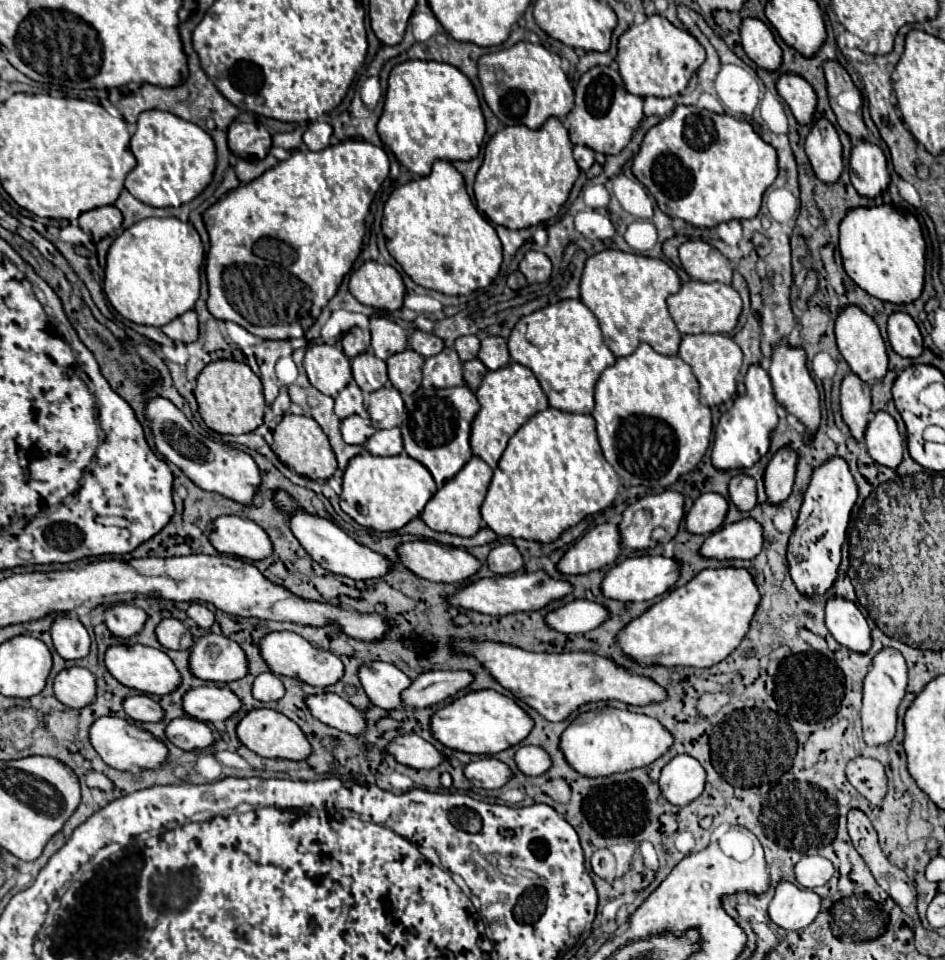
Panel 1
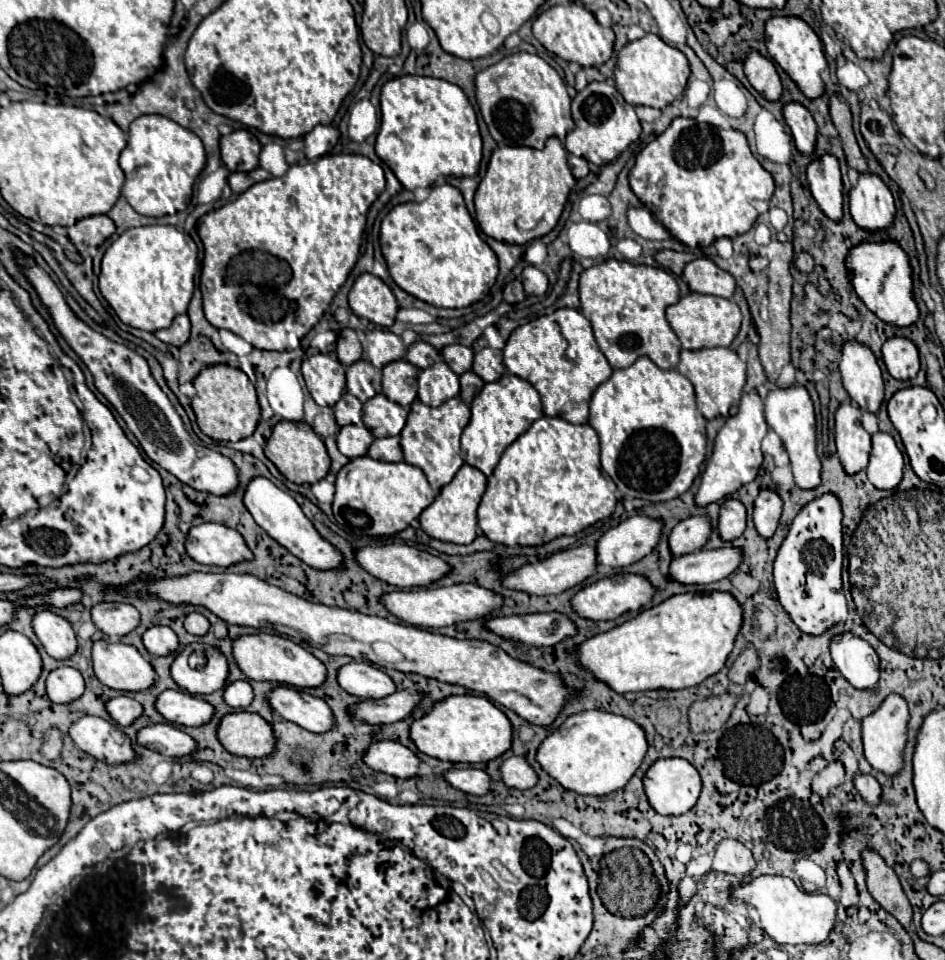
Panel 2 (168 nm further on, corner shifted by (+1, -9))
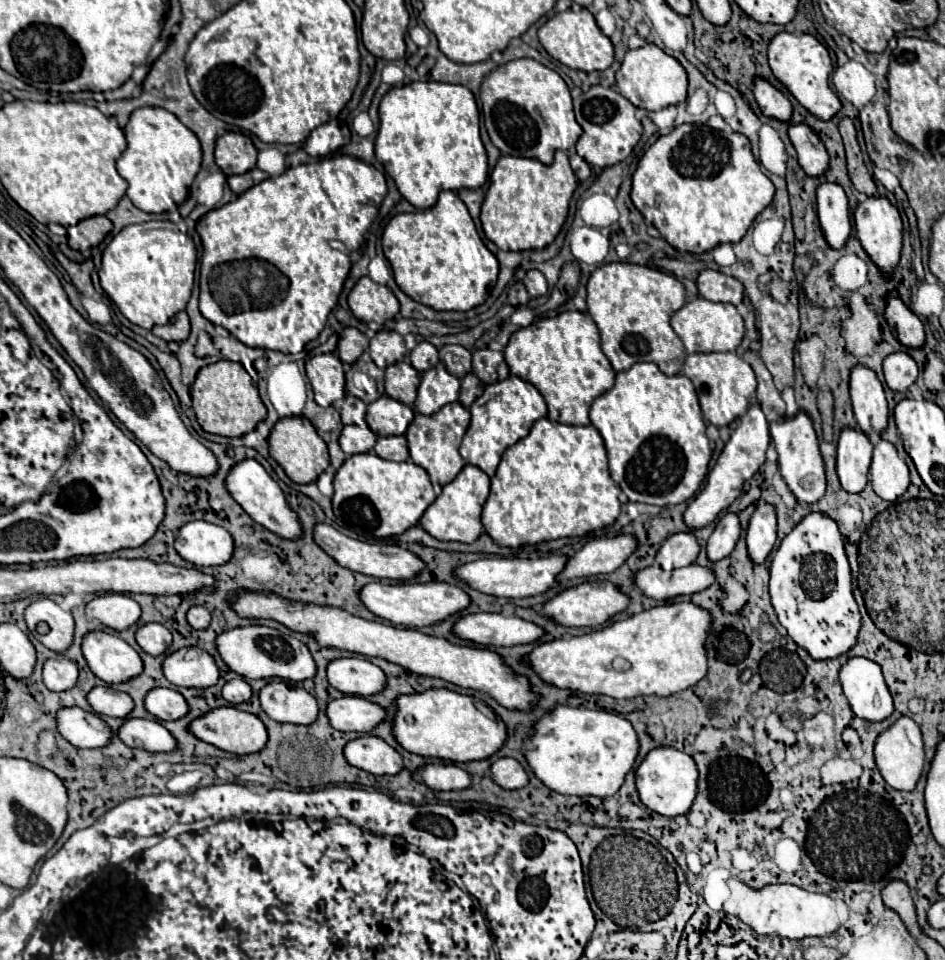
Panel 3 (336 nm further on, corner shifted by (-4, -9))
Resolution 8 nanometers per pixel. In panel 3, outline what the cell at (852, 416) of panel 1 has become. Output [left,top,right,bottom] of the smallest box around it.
[837,428,873,494]

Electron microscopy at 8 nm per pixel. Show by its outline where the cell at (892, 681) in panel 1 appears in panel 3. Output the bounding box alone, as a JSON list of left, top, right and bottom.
[875,718,925,792]

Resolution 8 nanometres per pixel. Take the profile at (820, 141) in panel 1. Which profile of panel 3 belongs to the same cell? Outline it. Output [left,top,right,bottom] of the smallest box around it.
[817,184,851,250]

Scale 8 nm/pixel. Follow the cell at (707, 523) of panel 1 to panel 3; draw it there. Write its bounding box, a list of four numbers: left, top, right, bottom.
[655,532,699,570]

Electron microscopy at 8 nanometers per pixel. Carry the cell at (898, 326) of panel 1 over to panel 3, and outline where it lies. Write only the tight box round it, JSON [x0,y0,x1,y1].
[883,352,917,392]

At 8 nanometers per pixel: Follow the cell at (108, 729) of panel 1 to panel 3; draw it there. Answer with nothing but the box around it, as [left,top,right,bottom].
[57,706,111,748]

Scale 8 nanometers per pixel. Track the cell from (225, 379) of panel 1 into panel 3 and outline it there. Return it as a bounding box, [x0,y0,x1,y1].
[191,360,267,438]

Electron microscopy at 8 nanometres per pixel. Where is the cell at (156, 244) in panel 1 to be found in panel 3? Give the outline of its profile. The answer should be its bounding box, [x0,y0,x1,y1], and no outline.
[99,220,197,330]

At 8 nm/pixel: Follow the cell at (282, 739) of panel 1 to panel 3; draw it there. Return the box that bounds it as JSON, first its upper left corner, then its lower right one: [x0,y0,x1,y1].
[189,706,267,754]

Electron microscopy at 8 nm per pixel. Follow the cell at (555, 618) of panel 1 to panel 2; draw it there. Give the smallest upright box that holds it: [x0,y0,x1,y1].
[486,612,576,646]

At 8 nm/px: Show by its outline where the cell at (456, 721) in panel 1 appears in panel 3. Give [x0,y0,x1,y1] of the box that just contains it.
[391,688,507,762]

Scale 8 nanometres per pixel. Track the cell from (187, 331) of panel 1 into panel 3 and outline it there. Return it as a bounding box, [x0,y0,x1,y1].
[151,312,191,342]

